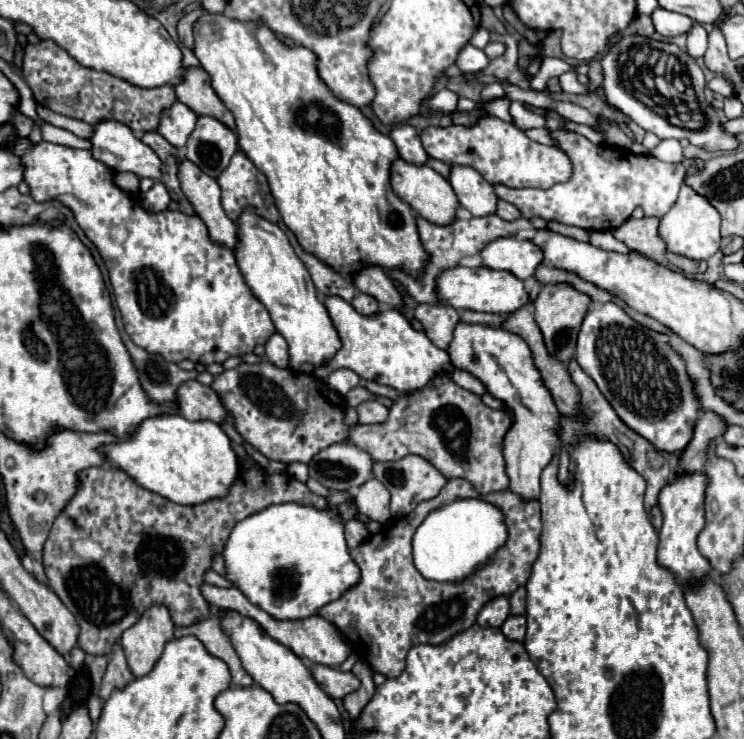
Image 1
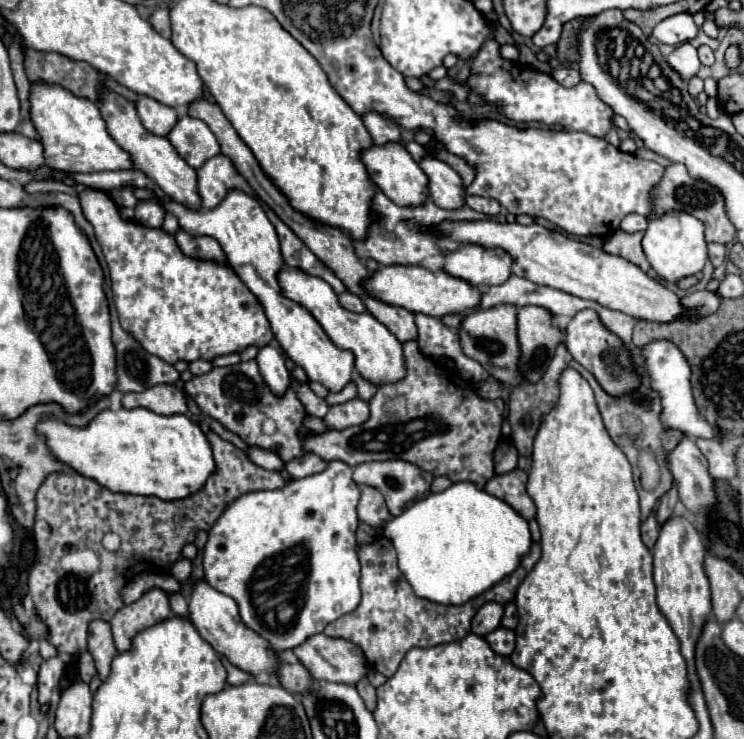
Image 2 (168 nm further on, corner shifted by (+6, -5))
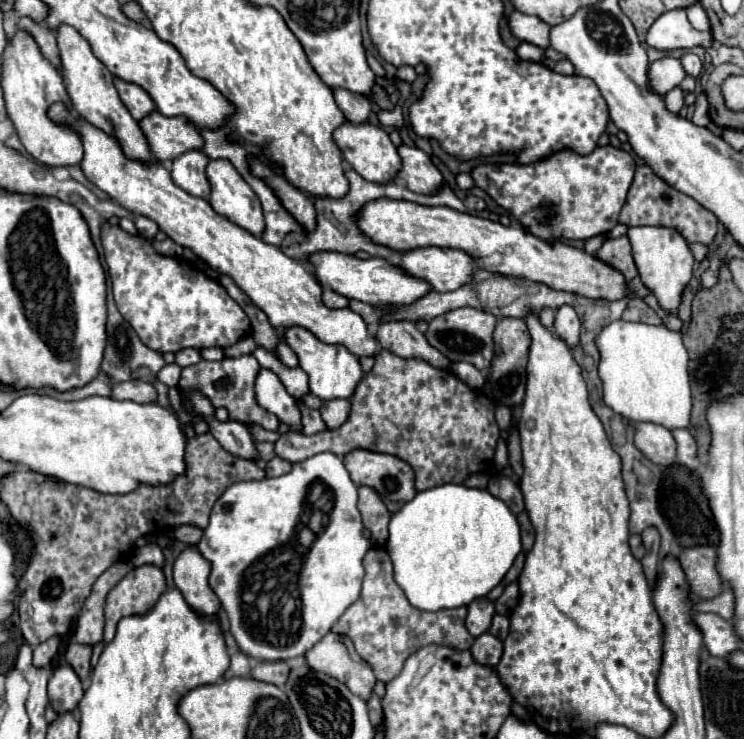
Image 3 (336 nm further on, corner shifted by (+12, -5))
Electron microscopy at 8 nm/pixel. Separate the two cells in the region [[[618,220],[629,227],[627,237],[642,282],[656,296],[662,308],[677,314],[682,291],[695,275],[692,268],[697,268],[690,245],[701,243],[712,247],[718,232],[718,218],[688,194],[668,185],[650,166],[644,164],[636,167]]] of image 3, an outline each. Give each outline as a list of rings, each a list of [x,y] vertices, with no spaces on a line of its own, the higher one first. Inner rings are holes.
[[[647,164],[636,167],[633,182],[618,220],[619,223],[626,224],[628,227],[667,226],[678,230],[688,243],[701,243],[711,247],[719,224],[713,212],[701,206],[694,198],[688,197],[688,194],[680,193],[680,190],[668,185]]]
[[[667,226],[629,227],[627,237],[631,242],[632,257],[642,282],[656,296],[662,308],[677,314],[682,291],[695,275],[692,268],[697,268],[690,248],[691,243],[678,230]]]

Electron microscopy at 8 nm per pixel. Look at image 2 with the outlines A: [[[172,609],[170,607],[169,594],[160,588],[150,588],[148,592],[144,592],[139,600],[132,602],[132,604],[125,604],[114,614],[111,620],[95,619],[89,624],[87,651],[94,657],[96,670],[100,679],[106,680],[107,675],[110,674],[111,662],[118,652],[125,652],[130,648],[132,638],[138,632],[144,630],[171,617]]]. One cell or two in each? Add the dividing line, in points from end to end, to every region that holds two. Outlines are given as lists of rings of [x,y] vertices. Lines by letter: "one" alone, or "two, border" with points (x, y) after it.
A: two, border (109, 621), (113, 643), (118, 651)

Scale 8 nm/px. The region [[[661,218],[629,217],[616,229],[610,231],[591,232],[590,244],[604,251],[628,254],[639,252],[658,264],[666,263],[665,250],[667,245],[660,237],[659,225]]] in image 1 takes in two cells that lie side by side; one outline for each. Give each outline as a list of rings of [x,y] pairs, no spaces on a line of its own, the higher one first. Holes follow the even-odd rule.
[[[631,216],[611,233],[616,239],[623,241],[630,249],[633,249],[633,252],[639,252],[658,264],[666,263],[667,245],[660,237],[660,221],[661,218],[658,217],[634,218]]]
[[[593,231],[591,232],[590,244],[598,249],[604,251],[614,251],[616,253],[628,254],[633,253],[633,249],[630,249],[628,245],[623,243],[612,235],[610,231]]]

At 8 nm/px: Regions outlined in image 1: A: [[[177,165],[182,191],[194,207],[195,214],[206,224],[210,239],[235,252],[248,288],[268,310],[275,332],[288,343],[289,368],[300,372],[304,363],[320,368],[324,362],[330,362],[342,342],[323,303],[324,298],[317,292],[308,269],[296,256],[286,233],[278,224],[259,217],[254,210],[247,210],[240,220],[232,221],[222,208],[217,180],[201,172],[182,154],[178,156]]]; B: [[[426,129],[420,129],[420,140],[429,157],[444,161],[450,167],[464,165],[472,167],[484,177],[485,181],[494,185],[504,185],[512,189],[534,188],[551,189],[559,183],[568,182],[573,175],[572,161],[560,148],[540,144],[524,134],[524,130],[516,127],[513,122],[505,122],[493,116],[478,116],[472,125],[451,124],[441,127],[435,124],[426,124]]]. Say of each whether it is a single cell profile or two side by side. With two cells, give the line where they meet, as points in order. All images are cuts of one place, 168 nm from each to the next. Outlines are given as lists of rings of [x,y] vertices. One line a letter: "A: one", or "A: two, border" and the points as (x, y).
A: two, border (237, 222), (236, 235), (238, 240), (235, 252)
B: one

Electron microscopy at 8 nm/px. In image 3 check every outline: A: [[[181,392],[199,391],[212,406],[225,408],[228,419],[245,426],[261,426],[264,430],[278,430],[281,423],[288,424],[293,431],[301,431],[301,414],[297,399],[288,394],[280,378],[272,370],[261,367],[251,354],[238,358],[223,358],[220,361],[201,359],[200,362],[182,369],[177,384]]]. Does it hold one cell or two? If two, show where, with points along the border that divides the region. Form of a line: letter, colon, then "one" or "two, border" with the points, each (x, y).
A: two, border (260, 366), (254, 378), (255, 401), (261, 407), (271, 411), (281, 422)

